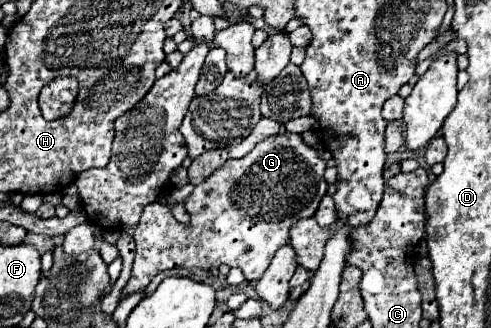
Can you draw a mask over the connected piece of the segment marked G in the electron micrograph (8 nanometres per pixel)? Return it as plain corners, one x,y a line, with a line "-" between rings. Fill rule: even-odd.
285,133
285,135
273,135
265,141
261,141
249,155
243,159
229,159
221,169
217,169
207,181
195,187
191,197
185,201
185,209
191,215
189,225
181,225
171,211
161,205
153,203
143,209
141,221
135,229
135,263
133,263
133,273
129,283
123,289
123,295
135,293
145,289
151,279
167,269
173,267
201,267
201,269
211,269
219,265
229,265
229,267
239,267
245,273
247,281
257,281
269,267
273,255
281,245
287,243
289,239
289,229
293,221
313,217
317,211
317,205
321,203
323,195
327,193
327,183
323,179
327,163
317,155
317,151
309,145
303,143
301,135
295,133

